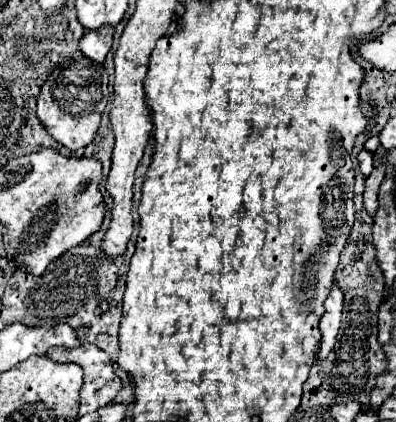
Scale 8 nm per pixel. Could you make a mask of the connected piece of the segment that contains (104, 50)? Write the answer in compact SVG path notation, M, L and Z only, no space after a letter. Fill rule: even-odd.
M105 25L95 31L87 31L79 41L81 53L95 63L105 61L111 45L113 45L113 27L111 25Z

